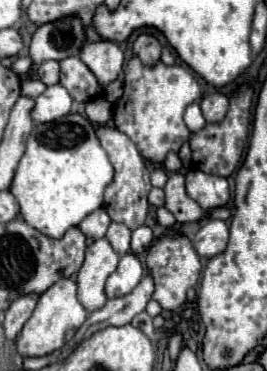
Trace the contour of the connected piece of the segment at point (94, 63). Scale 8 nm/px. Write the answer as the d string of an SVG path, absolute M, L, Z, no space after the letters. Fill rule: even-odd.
M98 41L98 43L86 43L80 51L80 59L90 67L90 71L96 75L98 83L106 87L118 75L124 71L124 53L122 49L112 41Z

